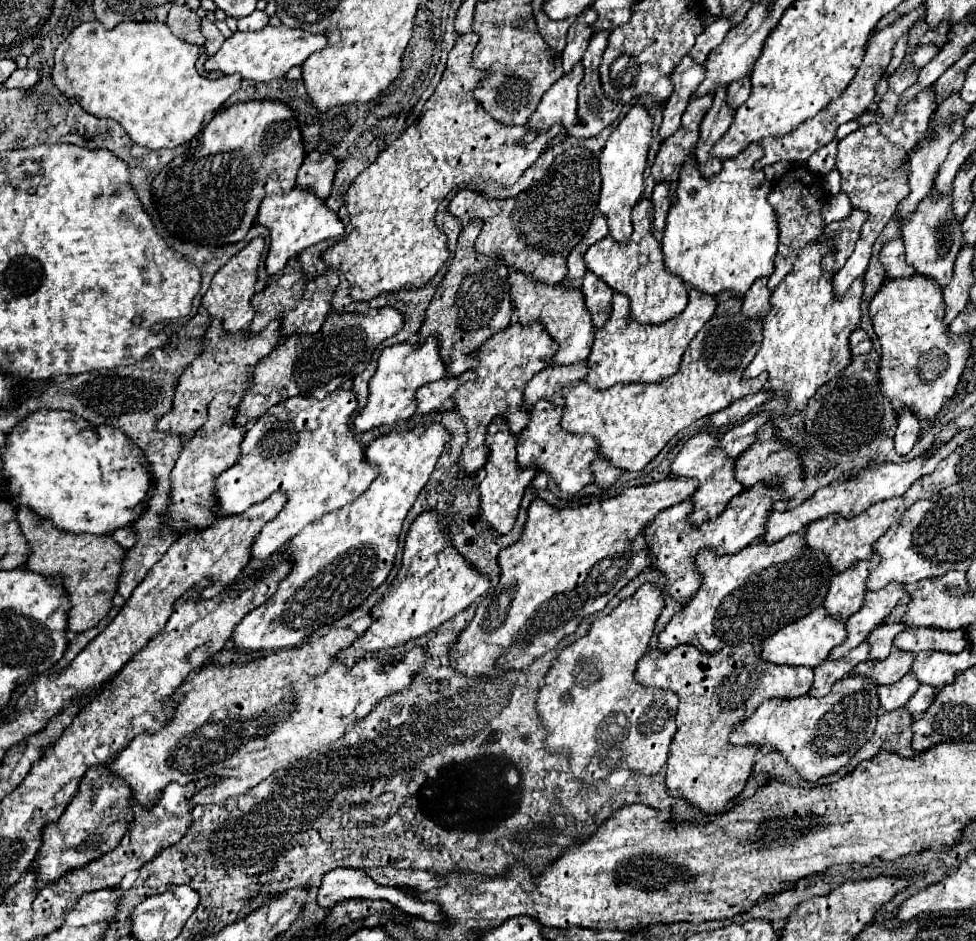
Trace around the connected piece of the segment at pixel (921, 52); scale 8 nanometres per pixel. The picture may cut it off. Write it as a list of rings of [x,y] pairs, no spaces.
[[[922,45],[918,47],[918,51],[914,53],[914,67],[916,69],[922,69],[926,63],[930,63],[930,59],[940,51],[942,47],[938,45]]]

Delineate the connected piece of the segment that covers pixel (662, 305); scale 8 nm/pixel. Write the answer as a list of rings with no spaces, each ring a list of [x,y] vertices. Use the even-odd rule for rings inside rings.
[[[642,199],[632,211],[634,233],[628,241],[614,241],[612,237],[604,237],[584,253],[586,267],[592,273],[606,281],[614,291],[628,295],[630,317],[636,319],[638,323],[662,323],[674,319],[686,309],[688,303],[686,285],[678,275],[666,271],[664,267],[662,243],[654,237],[652,215],[654,215],[652,199]]]

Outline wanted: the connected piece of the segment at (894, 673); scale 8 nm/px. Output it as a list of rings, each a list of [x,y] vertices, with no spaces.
[[[896,649],[882,661],[862,661],[858,667],[854,667],[852,675],[866,675],[874,679],[878,685],[894,683],[902,679],[906,673],[910,673],[914,659],[916,659],[916,653]]]

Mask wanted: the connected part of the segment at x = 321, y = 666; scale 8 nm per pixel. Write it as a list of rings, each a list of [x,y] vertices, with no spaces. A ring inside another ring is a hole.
[[[346,627],[346,629],[332,629],[332,631],[328,631],[324,637],[304,641],[304,643],[292,647],[292,649],[282,649],[282,651],[268,653],[268,655],[264,655],[264,657],[258,657],[258,659],[248,661],[248,663],[242,663],[242,665],[226,665],[226,667],[222,667],[222,665],[208,665],[208,667],[202,667],[190,681],[184,682],[180,686],[180,689],[176,691],[174,701],[176,701],[178,707],[174,709],[174,715],[170,717],[170,721],[168,721],[160,731],[156,731],[156,733],[152,733],[152,735],[146,733],[146,731],[140,733],[140,735],[138,735],[120,755],[118,755],[118,759],[114,759],[114,761],[110,763],[110,769],[116,771],[120,777],[126,779],[126,783],[128,783],[130,789],[134,791],[134,799],[136,799],[140,805],[144,805],[144,807],[148,807],[150,803],[156,803],[156,801],[158,801],[158,795],[162,795],[164,787],[166,787],[168,783],[174,783],[174,781],[180,783],[180,785],[186,785],[186,783],[198,781],[198,779],[202,779],[202,777],[220,777],[218,783],[214,783],[214,785],[210,785],[210,787],[206,787],[206,789],[202,789],[200,793],[194,795],[194,799],[192,799],[194,805],[218,803],[218,801],[224,801],[224,799],[228,799],[228,797],[232,797],[232,795],[240,795],[240,793],[248,791],[250,787],[258,785],[258,783],[264,781],[268,775],[272,775],[276,769],[288,767],[290,763],[294,763],[294,761],[298,761],[298,759],[302,759],[302,757],[308,757],[312,751],[316,751],[316,749],[320,749],[320,747],[324,747],[324,745],[330,745],[330,743],[338,741],[344,733],[348,733],[348,731],[354,727],[356,721],[364,719],[382,699],[386,699],[386,697],[390,697],[390,695],[394,695],[394,693],[404,691],[404,689],[412,683],[414,675],[416,675],[416,673],[424,667],[424,663],[426,663],[426,651],[424,651],[424,647],[414,647],[414,649],[406,651],[406,657],[400,657],[400,659],[390,661],[390,663],[382,663],[382,661],[376,659],[376,657],[364,657],[364,659],[360,659],[358,663],[354,663],[354,667],[346,667],[342,661],[338,661],[336,655],[338,655],[338,651],[350,647],[356,639],[358,639],[358,633],[352,631],[350,627]]]

